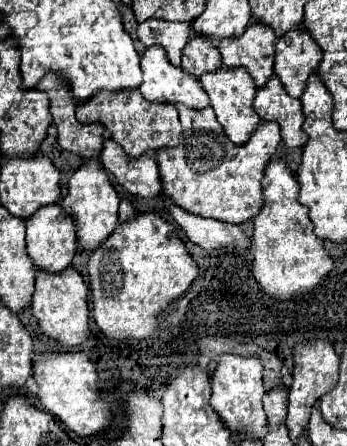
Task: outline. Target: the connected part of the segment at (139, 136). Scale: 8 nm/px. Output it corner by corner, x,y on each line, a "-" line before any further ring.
103,90
101,94
77,106
77,120
81,124
103,124
111,140
115,140
129,158
139,158
147,150
173,148
179,144
181,138
181,122
177,116
177,108
173,104
145,102
139,90

